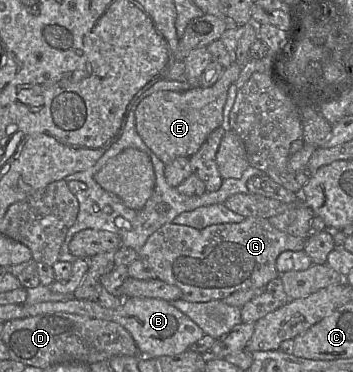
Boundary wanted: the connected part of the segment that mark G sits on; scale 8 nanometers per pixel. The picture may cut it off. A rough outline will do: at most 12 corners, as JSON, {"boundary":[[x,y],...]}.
{"boundary":[[247,217],[168,223],[139,250],[189,302],[265,289],[307,238]]}

